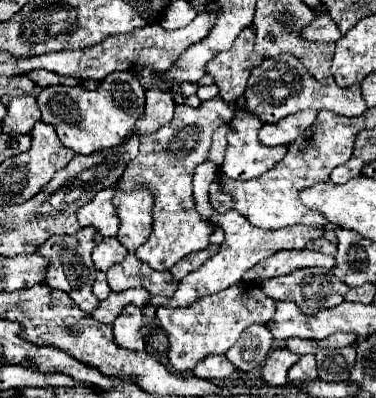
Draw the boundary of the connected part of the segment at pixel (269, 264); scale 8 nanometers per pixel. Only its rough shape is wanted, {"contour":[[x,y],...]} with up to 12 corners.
{"contour":[[278,250],[242,280],[290,274],[298,268],[334,268],[334,256],[314,250]]}

